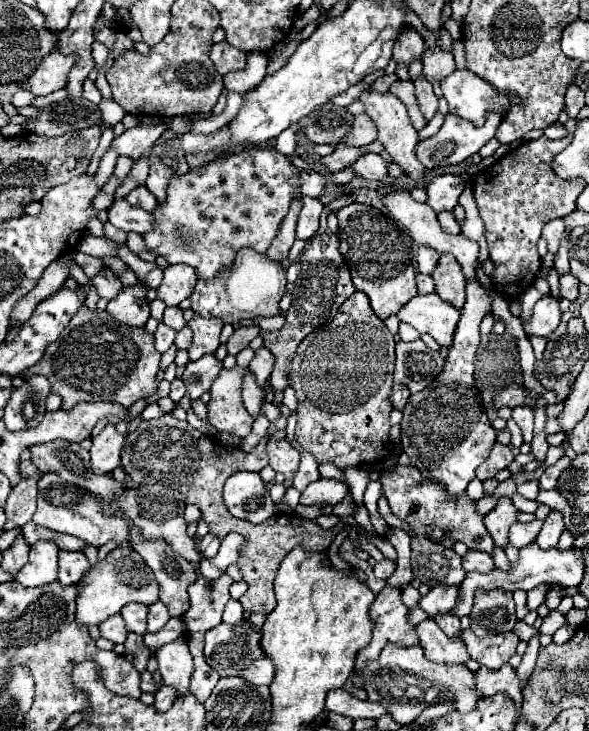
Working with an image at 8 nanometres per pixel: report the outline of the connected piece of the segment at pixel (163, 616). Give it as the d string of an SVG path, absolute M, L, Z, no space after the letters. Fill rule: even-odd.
M162 601L152 603L152 605L150 605L150 613L148 613L148 631L150 631L150 633L158 631L160 627L166 625L168 619L170 619L168 607L166 607Z

